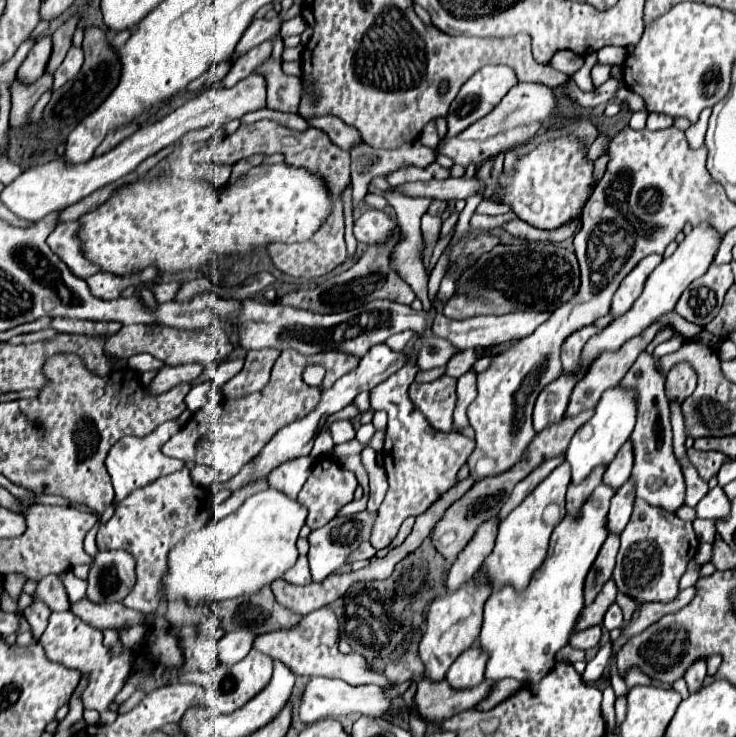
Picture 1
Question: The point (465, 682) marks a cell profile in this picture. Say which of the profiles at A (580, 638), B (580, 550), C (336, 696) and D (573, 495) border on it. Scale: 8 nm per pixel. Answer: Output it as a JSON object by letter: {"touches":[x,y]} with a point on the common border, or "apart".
{"A":"apart","B":{"touches":[486,661]},"C":"apart","D":"apart"}

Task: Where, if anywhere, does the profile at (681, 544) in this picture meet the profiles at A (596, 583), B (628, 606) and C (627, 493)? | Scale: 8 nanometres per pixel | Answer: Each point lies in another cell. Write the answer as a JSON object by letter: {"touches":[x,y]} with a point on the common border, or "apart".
{"A":{"touches":[616,556]},"B":{"touches":[629,595]},"C":{"touches":[630,516]}}

